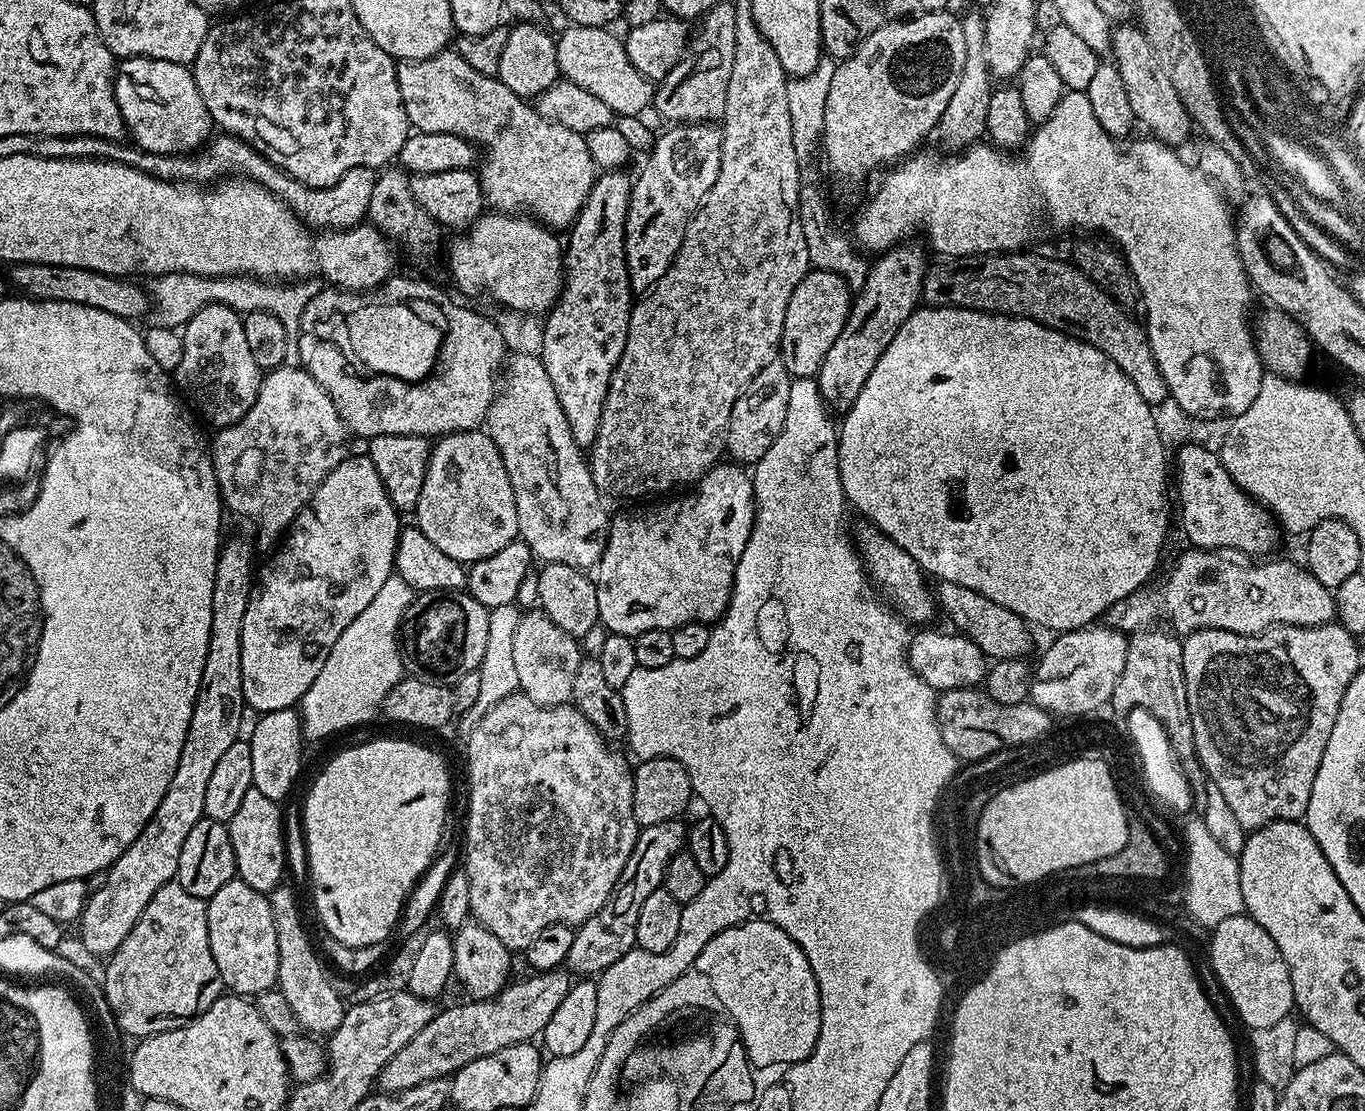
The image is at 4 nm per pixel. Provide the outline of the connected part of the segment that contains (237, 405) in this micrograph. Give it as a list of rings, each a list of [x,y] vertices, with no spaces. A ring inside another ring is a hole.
[[[211,304],[210,306],[203,307],[202,310],[193,314],[191,319],[183,325],[181,336],[183,338],[182,360],[178,362],[178,366],[172,373],[175,387],[182,394],[184,392],[185,396],[194,404],[195,408],[202,414],[203,418],[214,426],[213,429],[219,430],[236,424],[242,419],[242,417],[245,416],[246,410],[254,404],[254,400],[258,396],[258,390],[261,388],[261,382],[264,377],[264,372],[258,364],[256,364],[252,351],[249,347],[249,343],[247,343],[246,335],[244,333],[243,317],[238,312],[234,311],[233,308],[222,306],[221,304]]]

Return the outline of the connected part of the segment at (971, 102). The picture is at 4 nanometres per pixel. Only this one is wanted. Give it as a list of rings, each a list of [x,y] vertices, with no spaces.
[[[976,12],[963,17],[966,34],[966,66],[962,66],[962,78],[950,102],[946,102],[946,110],[942,110],[942,118],[938,125],[938,137],[948,150],[971,148],[987,133],[986,114],[990,111],[990,98],[994,91],[994,77],[990,70],[988,51],[986,50],[985,17]]]

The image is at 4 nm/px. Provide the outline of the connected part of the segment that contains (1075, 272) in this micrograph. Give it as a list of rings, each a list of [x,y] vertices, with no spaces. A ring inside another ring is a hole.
[[[1032,250],[1019,252],[997,252],[983,256],[958,256],[944,258],[941,264],[933,263],[929,267],[924,279],[925,305],[934,308],[973,308],[979,312],[995,312],[1006,316],[1026,316],[1030,320],[1036,320],[1047,328],[1053,328],[1059,332],[1065,332],[1067,336],[1078,338],[1106,354],[1134,382],[1138,394],[1146,398],[1146,402],[1153,406],[1159,406],[1163,400],[1169,399],[1166,378],[1158,370],[1154,362],[1154,350],[1150,350],[1150,342],[1145,325],[1132,317],[1133,313],[1118,303],[1106,290],[1102,290],[1093,282],[1081,268],[1075,263],[1064,260],[1055,260],[1052,256],[1035,256]]]

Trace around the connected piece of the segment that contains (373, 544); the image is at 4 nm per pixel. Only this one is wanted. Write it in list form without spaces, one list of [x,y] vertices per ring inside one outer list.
[[[349,455],[326,474],[308,507],[299,512],[282,543],[271,553],[272,561],[261,572],[259,569],[246,618],[242,618],[242,690],[251,711],[263,714],[299,705],[342,630],[370,606],[382,582],[393,575],[396,543],[402,531],[400,520],[401,513],[390,502],[390,494],[386,494],[368,455]]]

